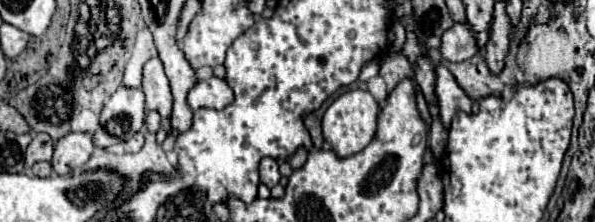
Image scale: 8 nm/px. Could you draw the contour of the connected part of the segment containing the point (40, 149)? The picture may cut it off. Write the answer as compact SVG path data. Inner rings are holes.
M36 133L26 151L26 169L30 169L36 161L50 161L52 151L54 151L54 143L52 143L50 135Z

